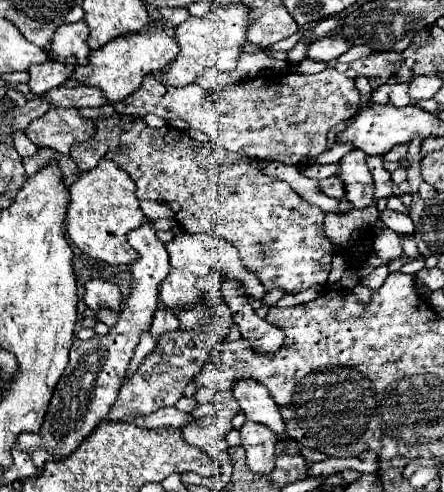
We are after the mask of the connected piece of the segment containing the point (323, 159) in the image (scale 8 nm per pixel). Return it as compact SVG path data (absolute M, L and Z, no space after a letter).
M335 144L331 149L324 151L320 156L316 157L316 164L333 164L341 160L341 158L354 147L348 144Z

